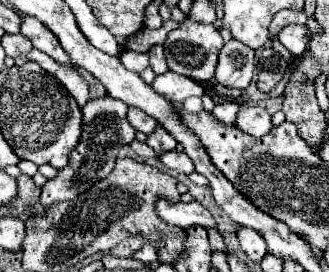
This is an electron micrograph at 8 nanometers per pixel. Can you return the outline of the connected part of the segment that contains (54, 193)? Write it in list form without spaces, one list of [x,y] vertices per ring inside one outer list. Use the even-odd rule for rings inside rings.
[[[109,96],[105,98],[93,98],[87,102],[87,106],[81,110],[83,112],[83,136],[75,152],[71,152],[71,162],[67,168],[59,170],[55,178],[47,180],[45,186],[41,188],[41,198],[39,204],[43,210],[49,210],[53,204],[61,200],[71,200],[83,192],[87,192],[93,184],[99,180],[107,178],[115,166],[117,152],[123,144],[129,144],[135,138],[135,128],[127,122],[127,104],[119,100],[111,100]]]

